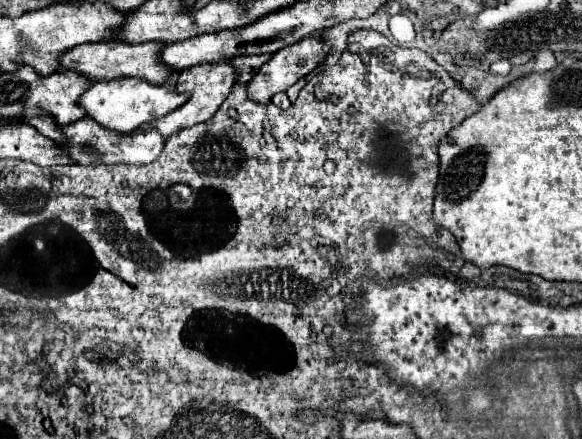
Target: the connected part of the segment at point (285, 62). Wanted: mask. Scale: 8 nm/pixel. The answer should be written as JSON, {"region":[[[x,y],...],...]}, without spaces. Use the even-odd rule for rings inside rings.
{"region":[[[304,38],[304,42],[296,42],[296,46],[286,46],[284,50],[278,50],[272,54],[272,58],[258,70],[258,74],[248,84],[248,96],[256,102],[270,102],[270,98],[278,92],[286,92],[292,84],[296,84],[300,78],[310,74],[318,64],[322,64],[332,52],[332,46],[328,46],[322,38]]]}

